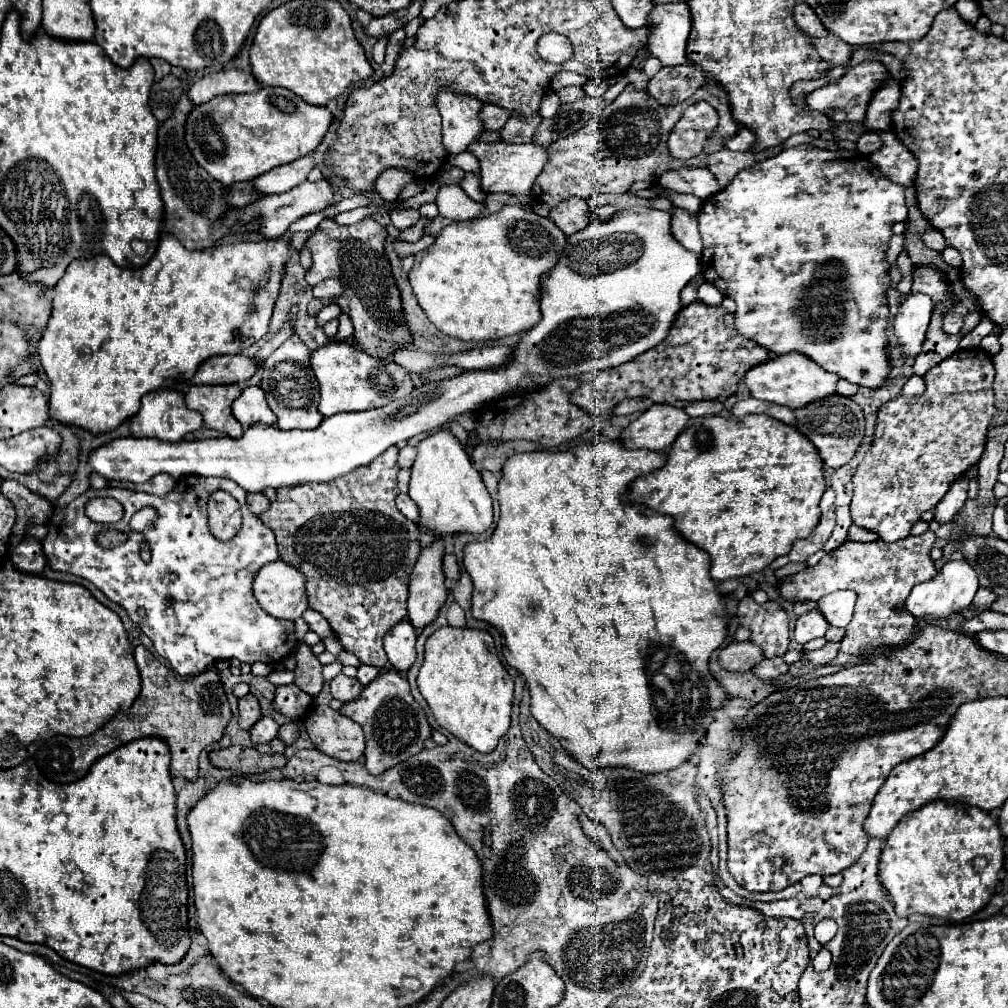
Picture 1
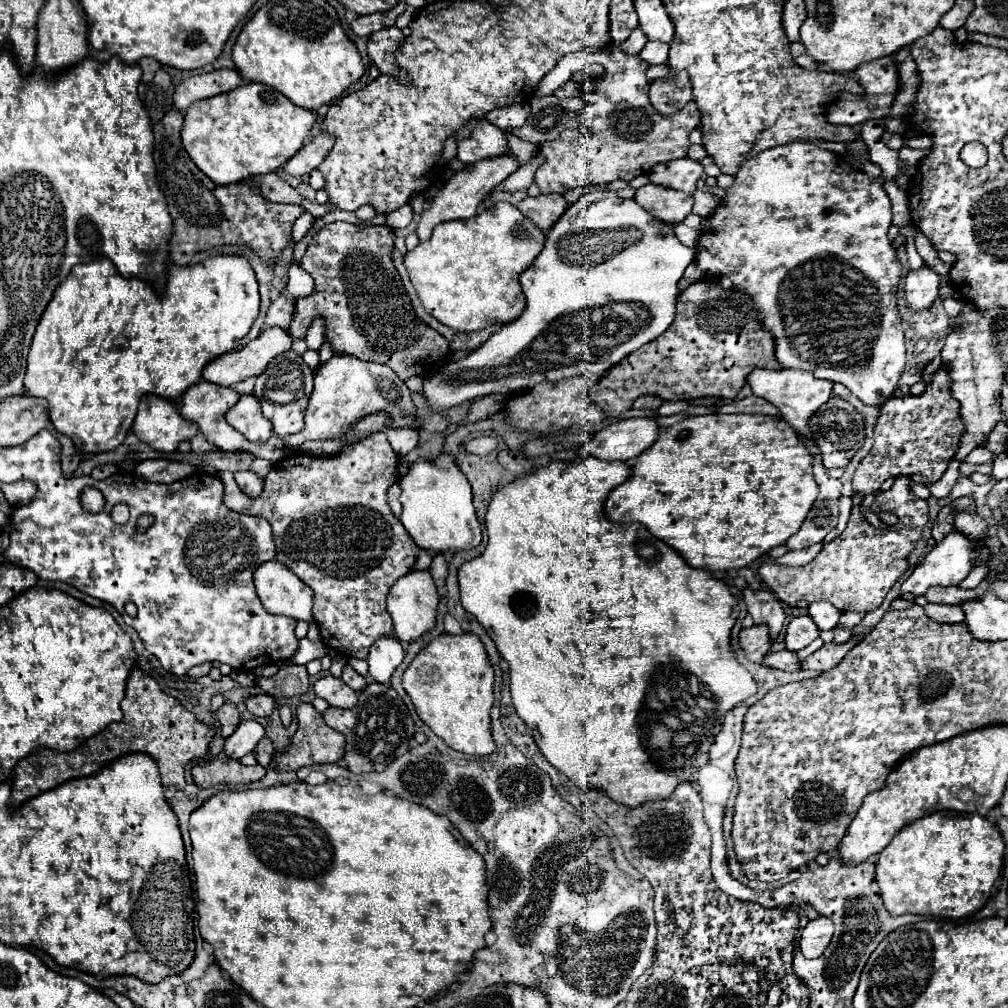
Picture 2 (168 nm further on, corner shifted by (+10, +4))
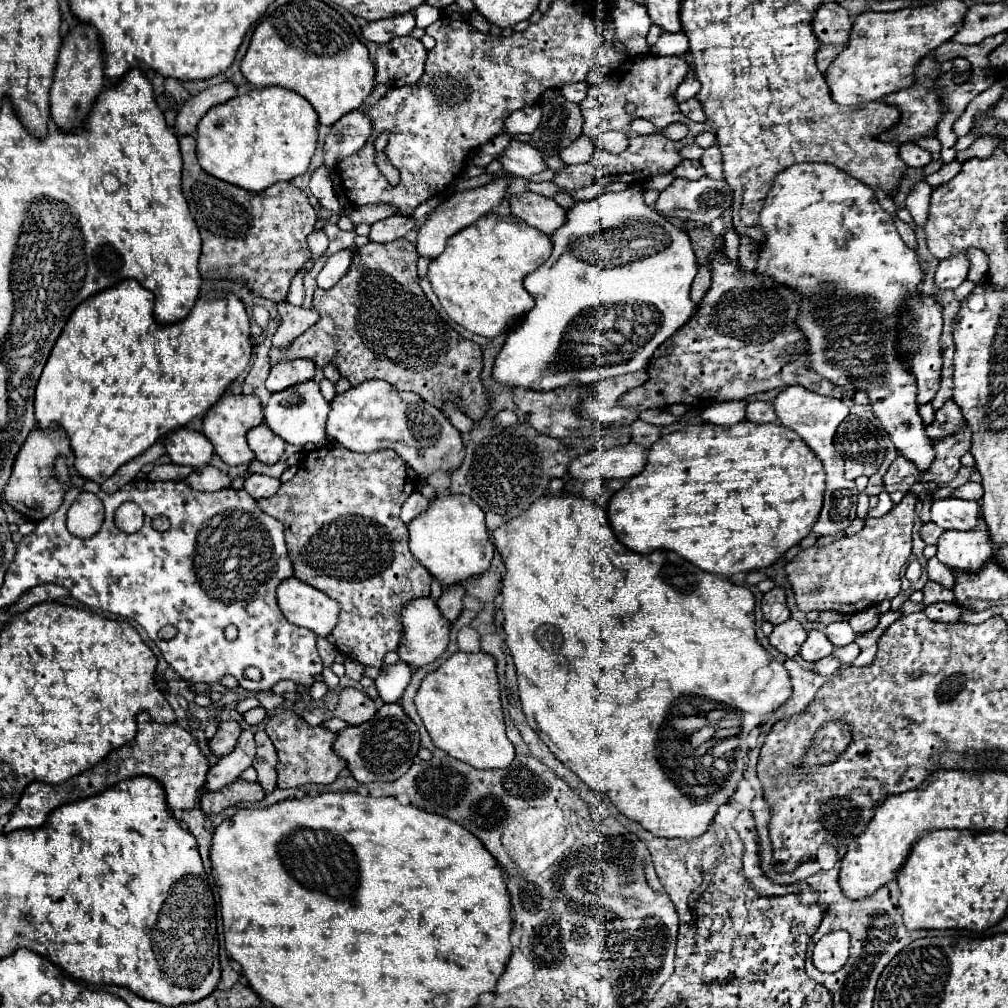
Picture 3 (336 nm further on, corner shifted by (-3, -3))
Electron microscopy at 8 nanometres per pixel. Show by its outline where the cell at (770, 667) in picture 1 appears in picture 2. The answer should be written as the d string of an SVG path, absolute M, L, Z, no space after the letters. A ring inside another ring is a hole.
M781 650L781 652L771 652L769 656L765 656L763 664L771 666L771 668L785 670L785 672L799 672L799 670L801 670L801 664L803 664L803 660L799 660L795 652Z

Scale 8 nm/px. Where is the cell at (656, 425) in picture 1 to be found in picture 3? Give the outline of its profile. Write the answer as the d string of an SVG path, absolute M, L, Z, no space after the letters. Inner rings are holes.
M628 443L614 449L596 449L576 457L570 463L568 473L574 479L630 479L642 471L646 465L648 447L638 443Z

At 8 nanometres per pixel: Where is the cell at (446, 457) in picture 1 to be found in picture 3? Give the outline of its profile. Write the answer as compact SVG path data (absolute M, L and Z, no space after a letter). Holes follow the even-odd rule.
M436 493L426 511L418 515L408 529L410 551L434 577L438 577L442 587L450 587L468 577L480 575L492 563L494 545L486 529L484 511L468 495Z

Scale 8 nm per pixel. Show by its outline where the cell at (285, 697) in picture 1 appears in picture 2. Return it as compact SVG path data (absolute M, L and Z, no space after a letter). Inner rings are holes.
M261 694L261 696L251 696L245 702L245 708L255 714L255 716L269 716L271 710L275 708L275 698L269 694Z

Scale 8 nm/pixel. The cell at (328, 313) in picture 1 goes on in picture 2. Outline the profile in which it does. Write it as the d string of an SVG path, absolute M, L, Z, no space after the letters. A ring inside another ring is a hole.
M313 320L311 328L309 328L309 332L307 332L307 338L305 338L309 350L315 350L315 352L317 352L317 350L323 346L323 342L325 342L323 326L325 326L325 324L321 324L321 320Z

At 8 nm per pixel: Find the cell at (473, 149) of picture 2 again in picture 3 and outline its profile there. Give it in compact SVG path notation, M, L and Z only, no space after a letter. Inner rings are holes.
M512 139L510 145L504 149L502 155L496 157L502 163L504 173L510 173L514 177L532 177L534 173L540 173L546 169L542 161L542 153L518 139Z

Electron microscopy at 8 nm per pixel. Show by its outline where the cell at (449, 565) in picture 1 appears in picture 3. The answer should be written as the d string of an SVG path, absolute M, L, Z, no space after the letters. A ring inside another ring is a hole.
M450 587L450 591L442 591L442 597L438 599L438 607L442 611L442 615L448 621L454 621L460 611L462 611L462 597L464 597L464 587Z

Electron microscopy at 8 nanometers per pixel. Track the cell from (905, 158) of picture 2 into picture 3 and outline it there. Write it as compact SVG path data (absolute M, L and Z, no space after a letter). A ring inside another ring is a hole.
M976 139L970 149L966 149L966 151L962 151L962 153L956 155L956 160L960 161L960 163L964 163L968 157L980 157L980 159L985 159L992 154L994 149L996 149L996 143L994 143L992 139Z

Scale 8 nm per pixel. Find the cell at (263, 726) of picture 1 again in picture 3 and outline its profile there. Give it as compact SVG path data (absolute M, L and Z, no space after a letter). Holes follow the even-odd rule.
M250 729L242 731L238 745L232 753L222 757L210 771L206 779L206 789L208 791L218 791L224 785L236 781L244 769L248 769L254 763L254 733Z

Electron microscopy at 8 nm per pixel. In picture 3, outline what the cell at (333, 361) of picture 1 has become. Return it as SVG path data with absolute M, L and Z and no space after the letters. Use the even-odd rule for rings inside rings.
M370 379L338 393L330 403L326 433L346 449L358 453L394 449L422 479L434 471L452 471L464 459L460 431L444 413L422 401L420 395L398 391L384 379Z

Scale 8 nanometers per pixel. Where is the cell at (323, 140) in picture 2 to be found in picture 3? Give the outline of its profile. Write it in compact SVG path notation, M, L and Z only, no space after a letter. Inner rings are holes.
M350 111L332 125L324 141L324 167L336 169L338 163L356 153L370 137L372 123L362 111Z

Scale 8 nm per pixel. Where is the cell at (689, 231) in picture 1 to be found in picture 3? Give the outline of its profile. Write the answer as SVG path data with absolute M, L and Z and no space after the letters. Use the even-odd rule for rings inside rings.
M708 177L696 179L696 181L688 181L688 179L674 179L672 185L668 185L654 209L662 215L662 217L678 217L678 219L686 219L686 221L698 221L698 223L706 223L710 225L718 215L722 215L724 207L728 209L732 205L732 189L728 187L726 181L714 181ZM692 205L694 211L688 211L688 207Z

